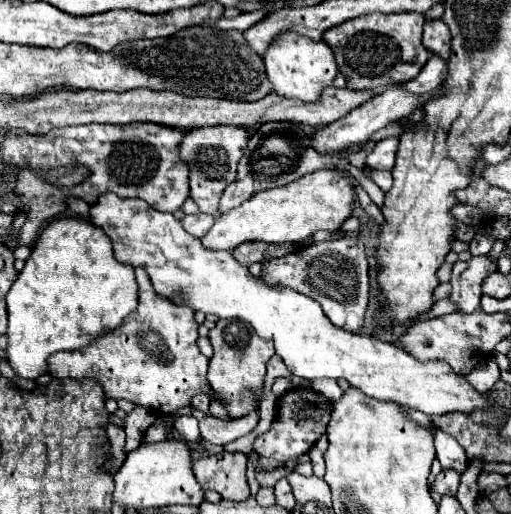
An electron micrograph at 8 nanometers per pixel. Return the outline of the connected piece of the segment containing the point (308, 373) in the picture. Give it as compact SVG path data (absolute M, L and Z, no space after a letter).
M106 193L98 197L98 201L90 207L90 221L96 227L102 227L104 233L112 239L114 245L114 255L120 263L130 265L130 267L142 267L154 285L154 291L158 295L164 295L172 299L178 305L188 305L194 311L204 311L204 313L214 313L216 317L224 319L242 319L250 323L256 333L262 339L272 339L276 353L284 359L286 367L292 371L292 375L302 377L302 379L316 379L316 377L330 377L330 379L340 379L344 377L352 387L360 389L364 395L378 399L378 401L394 401L398 405L416 409L426 413L428 417L434 415L446 415L446 413L466 413L472 415L474 411L490 411L492 401L478 393L460 373L454 373L446 361L418 361L410 353L406 353L402 347L378 341L370 335L360 335L360 333L346 333L330 323L330 319L324 315L322 307L306 297L300 295L298 291L290 287L274 287L264 283L260 277L250 275L250 271L240 265L230 251L214 251L206 249L200 239L192 237L190 233L184 231L182 223L174 219L172 213L160 213L152 209L146 201L138 199L122 199L114 193Z

